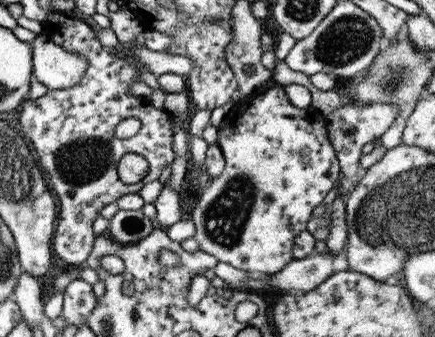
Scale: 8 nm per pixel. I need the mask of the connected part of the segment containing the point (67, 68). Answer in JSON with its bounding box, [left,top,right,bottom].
[32,35,87,89]

